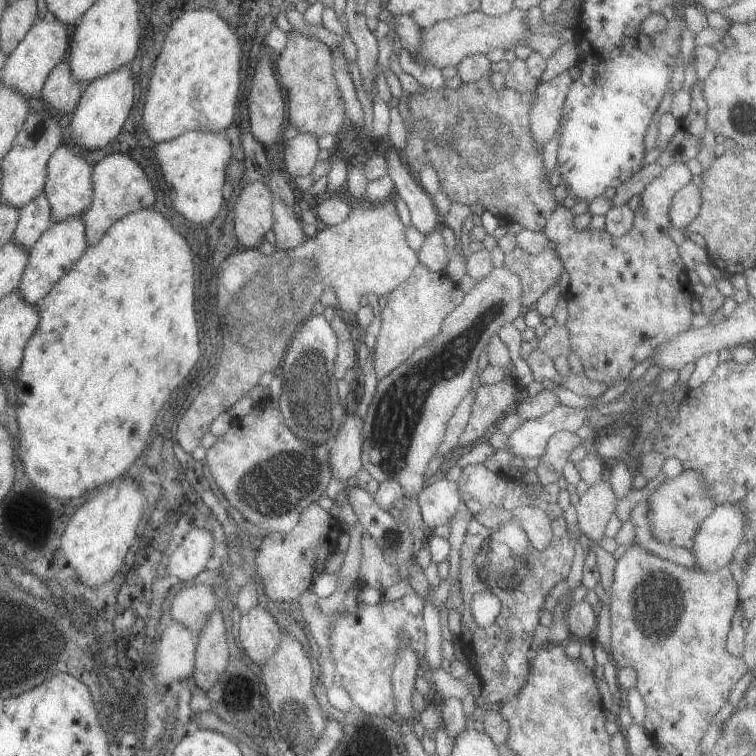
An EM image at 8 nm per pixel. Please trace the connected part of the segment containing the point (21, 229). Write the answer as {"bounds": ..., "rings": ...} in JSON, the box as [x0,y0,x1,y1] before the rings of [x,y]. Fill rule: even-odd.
{"bounds":[10,194,51,251],"rings":[[[41,194],[18,210],[18,222],[10,236],[10,242],[28,251],[51,223],[47,199]]]}

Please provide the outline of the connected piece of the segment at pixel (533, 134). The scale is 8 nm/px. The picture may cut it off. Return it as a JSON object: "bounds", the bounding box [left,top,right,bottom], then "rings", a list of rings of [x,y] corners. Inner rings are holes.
{"bounds":[528,71,570,150],"rings":[[[567,71],[539,84],[534,102],[528,110],[528,132],[537,149],[542,150],[542,146],[558,130],[562,101],[570,84]]]}

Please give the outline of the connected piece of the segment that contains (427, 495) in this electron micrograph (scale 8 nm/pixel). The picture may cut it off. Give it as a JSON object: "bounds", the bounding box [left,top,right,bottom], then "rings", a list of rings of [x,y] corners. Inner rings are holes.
{"bounds":[415,474,462,531],"rings":[[[441,474],[428,481],[415,499],[428,531],[447,525],[462,502],[455,482],[446,480]]]}

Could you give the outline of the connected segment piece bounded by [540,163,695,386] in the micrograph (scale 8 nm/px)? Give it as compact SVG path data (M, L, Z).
M673 163L655 175L640 192L641 198L633 211L632 225L621 236L613 236L605 231L575 230L573 215L569 209L557 205L540 230L555 244L556 255L570 278L564 299L566 319L563 323L568 332L568 347L578 356L582 371L592 381L612 386L625 379L637 362L646 363L650 354L675 335L691 328L692 312L690 304L695 300L688 282L686 269L678 257L677 246L667 235L670 227L668 206L673 194L690 182L692 175L685 163Z

